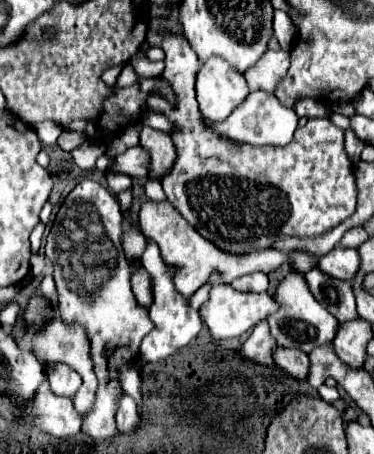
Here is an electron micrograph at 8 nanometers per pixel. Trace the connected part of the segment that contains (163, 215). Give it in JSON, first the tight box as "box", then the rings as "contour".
{"box":[140,200,318,298],"contour":[[[146,200],[140,208],[140,228],[148,240],[154,240],[158,244],[160,256],[164,258],[164,264],[176,268],[176,274],[172,278],[174,288],[184,298],[190,298],[200,286],[204,286],[212,272],[218,272],[222,276],[222,282],[230,284],[234,278],[240,278],[244,274],[252,274],[256,270],[268,274],[268,272],[280,268],[282,264],[288,264],[294,270],[300,270],[302,274],[306,274],[308,270],[312,270],[318,264],[318,258],[314,254],[300,252],[300,250],[280,252],[274,248],[266,248],[266,250],[256,250],[256,252],[248,252],[248,254],[224,252],[218,246],[214,246],[214,242],[208,242],[200,234],[196,234],[196,230],[192,230],[192,226],[188,226],[184,216],[176,214],[176,208],[168,200],[162,200],[162,202]]]}

